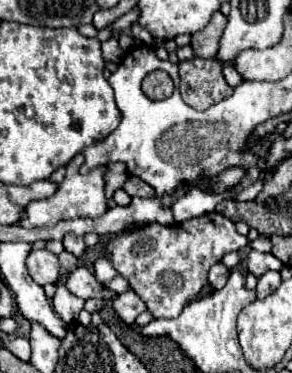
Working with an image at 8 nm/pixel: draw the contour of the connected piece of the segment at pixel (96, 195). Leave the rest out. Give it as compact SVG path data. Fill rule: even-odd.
M75 155L71 163L67 165L65 181L59 185L59 191L47 199L37 199L27 205L27 219L19 221L23 227L41 227L41 225L55 225L59 219L73 219L73 217L99 217L109 209L109 201L105 197L105 173L107 167L97 167L95 171L89 171L85 175L79 173L79 167L83 165L83 155Z

